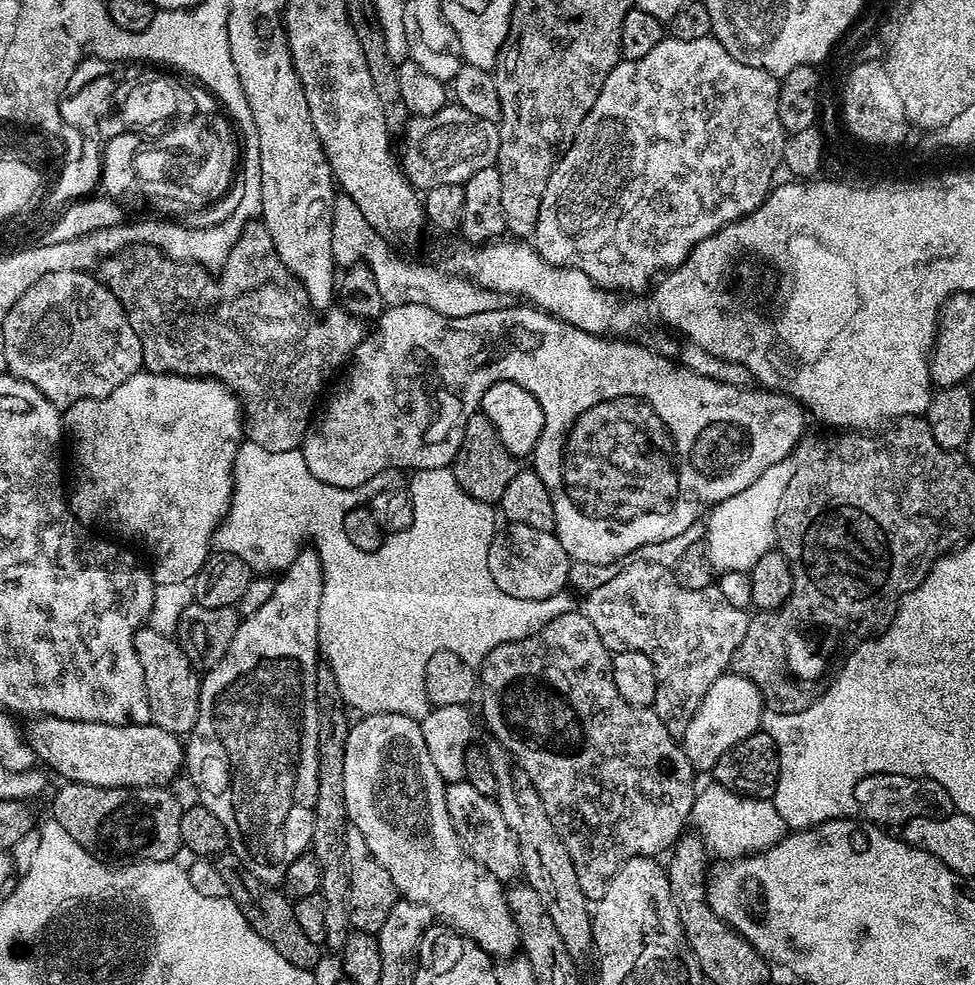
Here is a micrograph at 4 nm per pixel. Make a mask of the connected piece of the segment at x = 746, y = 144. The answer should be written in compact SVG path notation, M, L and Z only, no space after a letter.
M713 35L706 38L697 38L695 42L682 42L681 40L665 38L658 42L658 46L654 46L654 50L650 50L650 54L646 54L646 58L638 58L637 60L621 59L620 63L616 65L616 69L606 78L606 82L598 94L598 102L594 102L590 114L586 114L586 118L581 122L574 142L564 151L564 155L557 160L556 168L550 174L550 182L546 182L546 194L542 194L542 210L538 210L538 226L534 237L534 247L539 252L540 257L546 262L558 265L559 268L576 268L582 274L589 276L595 282L596 287L606 288L617 294L640 292L644 287L647 289L661 274L671 272L673 268L678 267L692 253L694 246L698 246L698 242L710 238L710 234L722 230L726 225L732 224L736 220L741 220L744 216L749 216L762 201L768 198L769 192L773 191L772 175L774 174L774 168L783 161L784 141L786 139L784 127L778 118L779 89L780 80L777 77L771 76L766 70L758 70L754 66L746 66L746 62L738 62L738 58L731 56L726 50L726 46L719 44Z

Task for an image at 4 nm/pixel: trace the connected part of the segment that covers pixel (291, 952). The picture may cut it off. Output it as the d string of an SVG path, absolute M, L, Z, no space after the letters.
M231 850L215 857L214 863L218 874L222 874L222 882L226 882L228 887L228 899L238 906L238 910L242 910L242 918L250 922L252 929L262 938L266 938L266 942L270 942L270 946L274 946L274 950L278 950L278 954L282 954L282 958L290 962L290 966L315 969L317 967L315 964L320 960L322 948L321 945L310 942L302 926L298 926L293 901L283 891L254 878L254 874L250 874L250 870L242 866L240 859Z

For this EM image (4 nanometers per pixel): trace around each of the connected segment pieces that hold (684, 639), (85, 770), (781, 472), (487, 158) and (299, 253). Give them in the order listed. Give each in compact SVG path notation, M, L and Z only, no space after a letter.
M636 560L633 564L625 563L621 572L604 580L584 600L582 611L590 618L590 626L598 630L598 638L606 645L609 652L615 654L626 650L638 650L654 662L654 670L658 678L655 710L658 718L666 726L666 730L677 738L683 737L686 726L690 726L690 718L702 706L702 698L706 698L706 690L718 682L720 676L729 671L738 646L742 646L742 638L746 638L746 630L750 619L743 608L733 606L722 595L719 586L690 590L676 580L675 571L664 564L655 564L652 560Z
M37 716L29 719L26 724L26 739L30 742L30 746L34 750L37 761L41 765L49 764L58 775L61 781L71 782L74 784L89 784L90 786L102 786L103 788L151 788L153 786L164 786L172 780L176 775L181 775L182 769L185 767L184 762L184 744L181 737L175 732L167 732L162 730L156 724L151 722L147 724L103 724L102 722L78 722L77 720L66 720L56 716Z
M791 459L770 466L755 482L746 486L744 492L726 498L707 513L710 562L717 573L748 572L762 558L762 554L773 551L776 544L776 518L781 509L782 494L794 474Z
M449 102L438 114L412 116L404 128L404 145L399 145L404 174L417 190L439 184L463 184L470 174L493 167L500 149L500 129L493 121L474 118L470 110Z
M284 64L284 72L276 76L276 80L284 80L284 84L280 84L280 88L276 88L276 94L270 94L263 104L256 104L256 108L250 108L252 121L257 128L254 148L258 153L260 214L264 228L274 242L278 258L304 288L309 304L316 310L328 310L333 307L334 297L338 292L338 276L335 276L338 267L331 254L332 206L338 188L334 183L332 167L328 165L324 147L320 145L320 139L312 125L306 100L300 100L302 86L296 88L297 80L292 80L293 70L294 66L288 68L288 64Z

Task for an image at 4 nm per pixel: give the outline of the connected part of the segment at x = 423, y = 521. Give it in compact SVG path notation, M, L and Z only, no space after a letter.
M244 442L241 443L238 454L234 458L232 504L228 508L227 514L224 515L224 519L216 528L214 540L244 540L244 544L264 544L264 560L272 560L272 564L280 564L280 544L298 544L303 548L310 542L311 547L315 548L316 553L320 556L322 570L324 571L322 602L320 603L319 655L322 657L323 663L334 674L334 678L338 682L340 697L349 709L357 708L357 713L360 714L393 712L394 714L408 716L412 720L421 721L430 707L428 695L426 694L426 682L424 681L426 678L426 662L430 662L430 658L434 658L434 654L439 652L458 654L458 658L462 658L462 662L479 666L490 654L490 650L494 650L506 642L525 640L526 637L534 635L534 633L547 626L554 618L573 611L574 604L572 604L568 594L564 592L559 592L550 598L542 598L541 600L519 600L502 590L498 590L494 578L490 578L490 566L488 565L490 542L498 531L498 523L496 524L496 516L498 520L497 509L493 505L471 496L467 488L458 482L456 473L451 467L421 468L413 471L411 476L412 521L410 526L404 528L401 532L391 533L376 552L363 553L354 546L353 542L350 542L349 538L346 538L346 530L344 529L346 514L349 514L350 510L354 510L358 505L358 499L356 499L356 496L358 496L357 489L339 488L338 486L330 486L326 482L318 482L318 478L314 478L314 474L310 474L309 468L306 466L303 451L282 450L281 452L271 452L270 450L262 450L262 446L257 444Z

